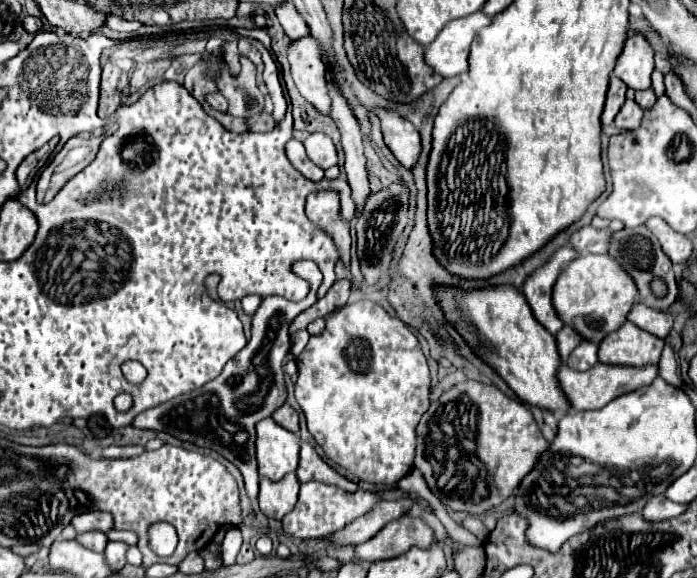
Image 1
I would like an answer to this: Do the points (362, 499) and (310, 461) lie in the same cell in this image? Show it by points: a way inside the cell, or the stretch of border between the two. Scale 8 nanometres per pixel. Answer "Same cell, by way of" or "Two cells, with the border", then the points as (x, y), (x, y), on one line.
Two cells, with the border (300, 483), (317, 481), (322, 482), (323, 484), (337, 486), (337, 488), (342, 488), (346, 491), (357, 491), (362, 487)

